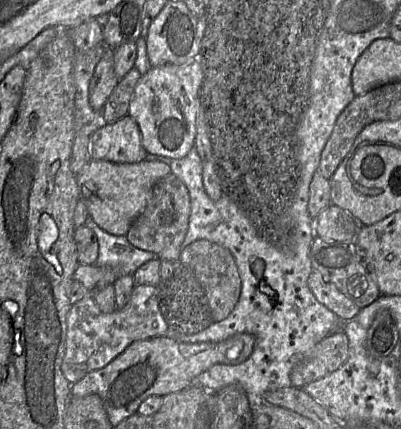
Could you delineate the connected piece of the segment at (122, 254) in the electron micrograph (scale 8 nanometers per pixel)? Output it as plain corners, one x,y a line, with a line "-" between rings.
88,215
84,225
89,227
96,235
98,240
98,257
95,265
100,268
105,268
105,275
99,280
96,288
90,291
90,294
94,294
95,291
104,288
107,285
113,284
119,277
133,273
145,262
153,258
157,258
156,255
150,251
145,251
133,246
127,239
126,235
113,235
103,229
101,229
93,219

